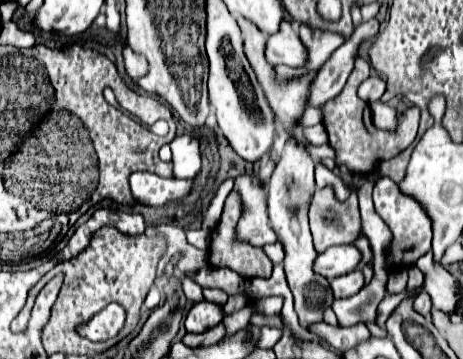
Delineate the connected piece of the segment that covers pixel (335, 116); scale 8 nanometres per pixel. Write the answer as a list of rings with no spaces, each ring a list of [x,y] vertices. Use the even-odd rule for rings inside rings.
[[[357,58],[355,60],[355,70],[351,72],[351,76],[349,76],[347,84],[343,86],[343,90],[331,102],[327,102],[323,106],[323,124],[325,124],[325,130],[329,134],[329,144],[337,152],[337,160],[335,162],[347,166],[351,172],[357,172],[357,174],[367,174],[381,160],[389,160],[389,158],[397,156],[401,150],[405,150],[415,140],[417,128],[419,128],[419,118],[421,118],[419,108],[411,106],[407,112],[403,112],[403,122],[399,124],[395,134],[377,130],[373,126],[373,122],[371,122],[369,104],[357,96],[359,84],[365,78],[369,78],[369,74],[371,74],[371,66],[363,58]]]

